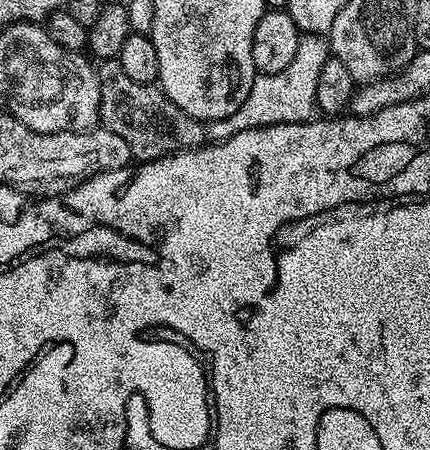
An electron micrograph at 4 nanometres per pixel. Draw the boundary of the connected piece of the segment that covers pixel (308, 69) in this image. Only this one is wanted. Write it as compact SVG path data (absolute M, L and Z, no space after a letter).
M303 34L299 37L297 54L293 54L293 62L285 66L277 74L268 76L256 75L253 86L249 90L249 98L229 114L229 118L208 120L205 124L205 136L208 141L218 142L233 138L243 130L277 126L278 124L305 124L316 115L315 99L317 98L317 82L321 78L321 68L325 66L329 55L329 40L326 35L312 36Z

